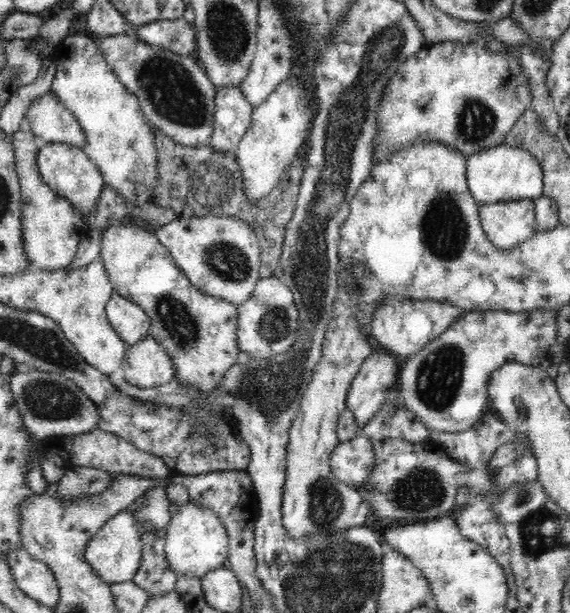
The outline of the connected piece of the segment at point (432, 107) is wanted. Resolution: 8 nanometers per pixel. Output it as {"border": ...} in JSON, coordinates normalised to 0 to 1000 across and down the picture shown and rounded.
{"border":[[[832,69],[751,70],[700,108],[696,121],[682,131],[660,186],[661,225],[653,232],[656,268],[682,261],[696,245],[725,232],[777,232],[781,238],[807,245],[819,256],[879,237],[914,186],[928,175],[935,176],[932,137],[939,134],[918,119],[916,93],[900,96],[891,88],[858,85]]]}

